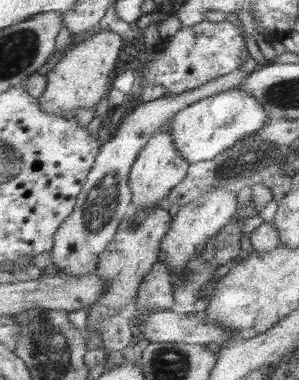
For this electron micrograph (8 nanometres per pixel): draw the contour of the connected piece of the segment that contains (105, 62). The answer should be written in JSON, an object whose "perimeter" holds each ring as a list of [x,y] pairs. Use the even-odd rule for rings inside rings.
{"perimeter":[[[101,30],[62,54],[54,68],[46,74],[48,89],[39,98],[41,109],[49,114],[73,118],[76,109],[96,107],[97,103],[111,91],[113,69],[119,61],[123,38],[112,30]]]}

